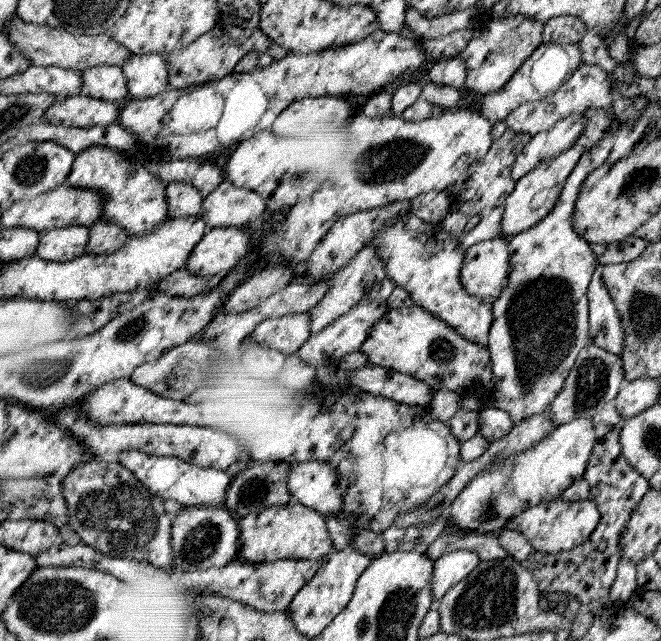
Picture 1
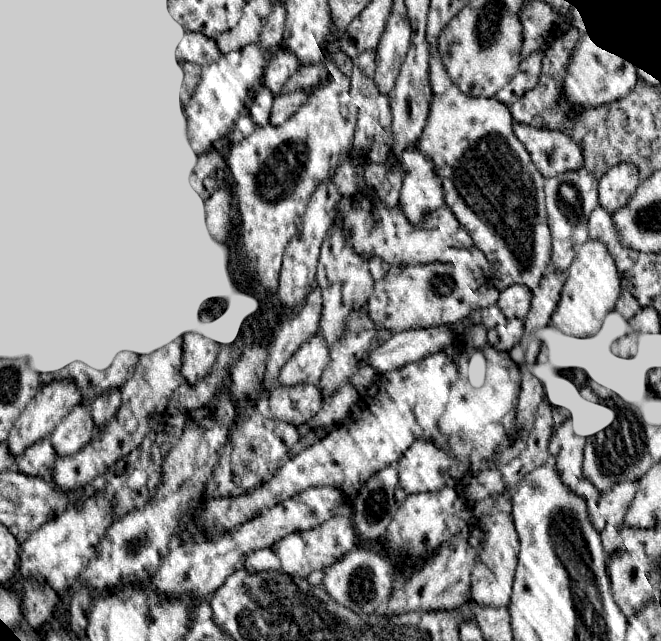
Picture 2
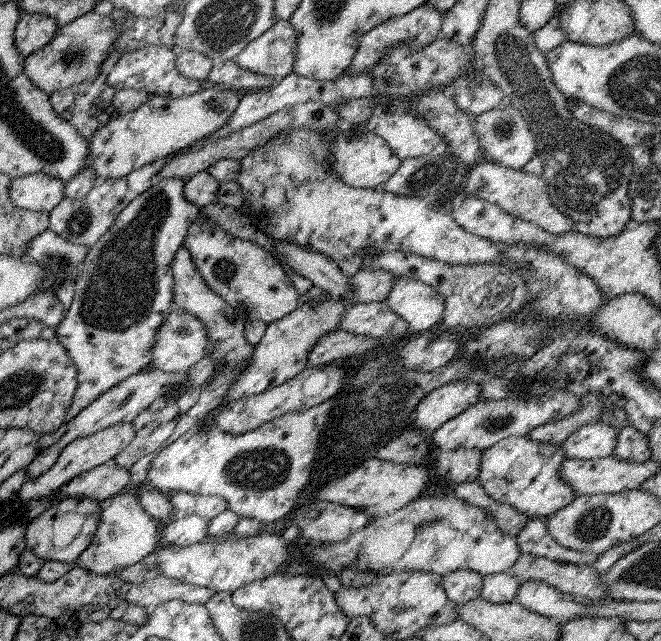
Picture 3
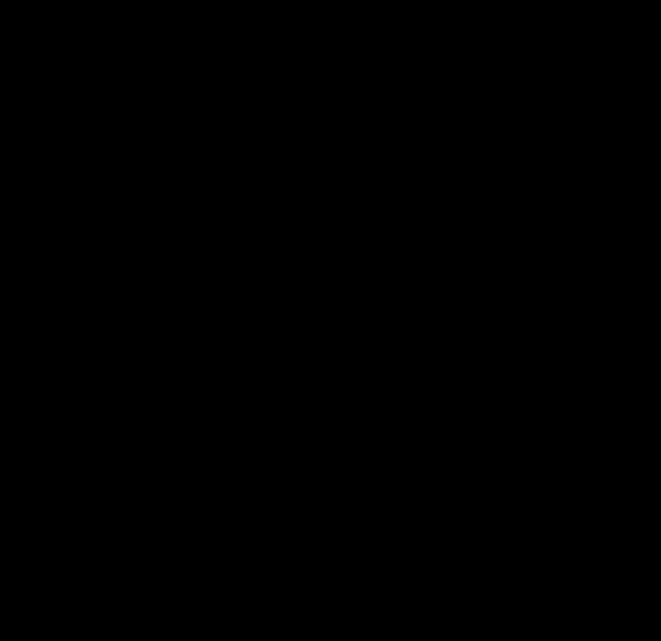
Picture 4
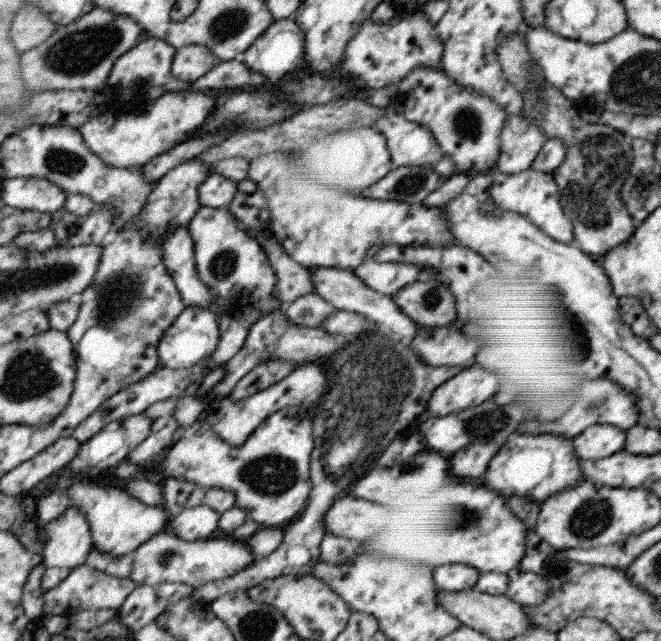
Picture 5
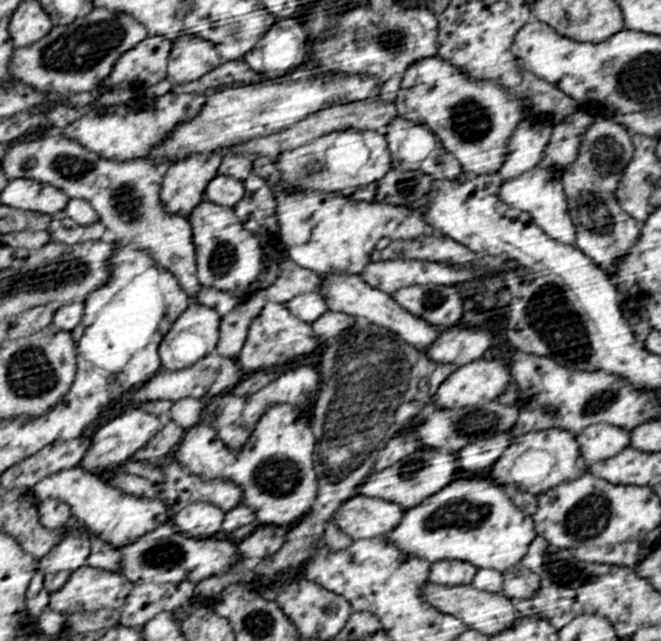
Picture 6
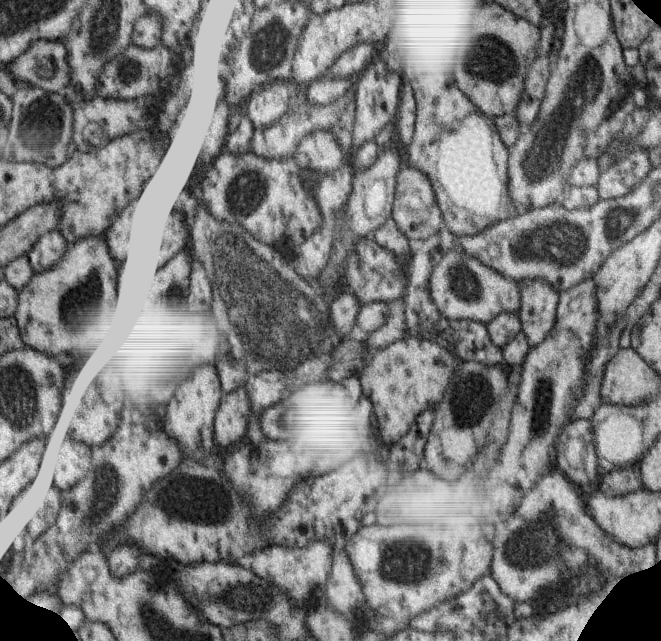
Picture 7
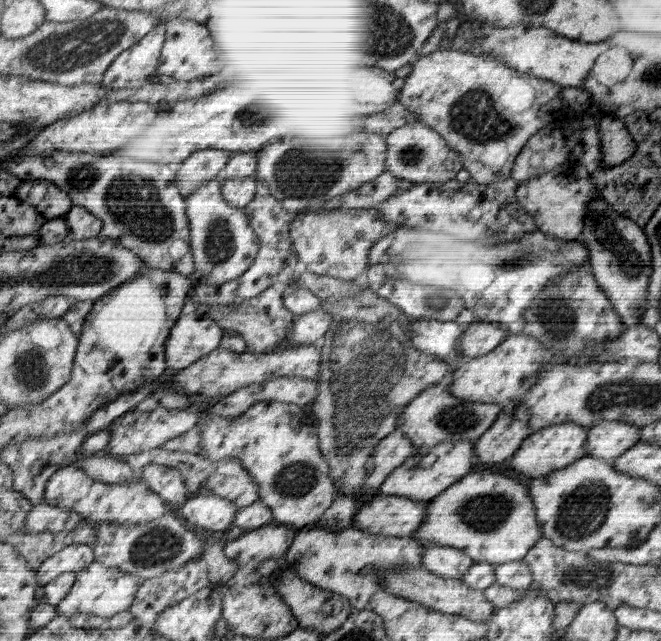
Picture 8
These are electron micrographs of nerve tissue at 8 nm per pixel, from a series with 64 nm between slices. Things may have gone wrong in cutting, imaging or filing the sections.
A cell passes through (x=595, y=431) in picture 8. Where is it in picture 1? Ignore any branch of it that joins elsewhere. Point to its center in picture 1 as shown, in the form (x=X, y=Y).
(x=69, y=241)

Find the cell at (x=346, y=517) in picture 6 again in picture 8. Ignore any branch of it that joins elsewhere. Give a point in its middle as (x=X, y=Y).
(x=386, y=516)

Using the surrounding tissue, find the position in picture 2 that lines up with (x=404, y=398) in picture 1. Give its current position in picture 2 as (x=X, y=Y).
(x=440, y=347)

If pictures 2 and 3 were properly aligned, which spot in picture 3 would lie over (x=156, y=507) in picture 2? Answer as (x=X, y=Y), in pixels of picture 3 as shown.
(x=583, y=332)

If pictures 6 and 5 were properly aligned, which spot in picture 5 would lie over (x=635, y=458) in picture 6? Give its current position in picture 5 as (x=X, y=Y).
(x=635, y=458)

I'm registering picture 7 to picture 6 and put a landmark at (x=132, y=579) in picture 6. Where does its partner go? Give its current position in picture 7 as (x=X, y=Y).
(x=263, y=9)

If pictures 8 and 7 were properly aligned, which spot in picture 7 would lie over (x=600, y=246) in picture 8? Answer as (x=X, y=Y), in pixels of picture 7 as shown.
(x=232, y=583)

